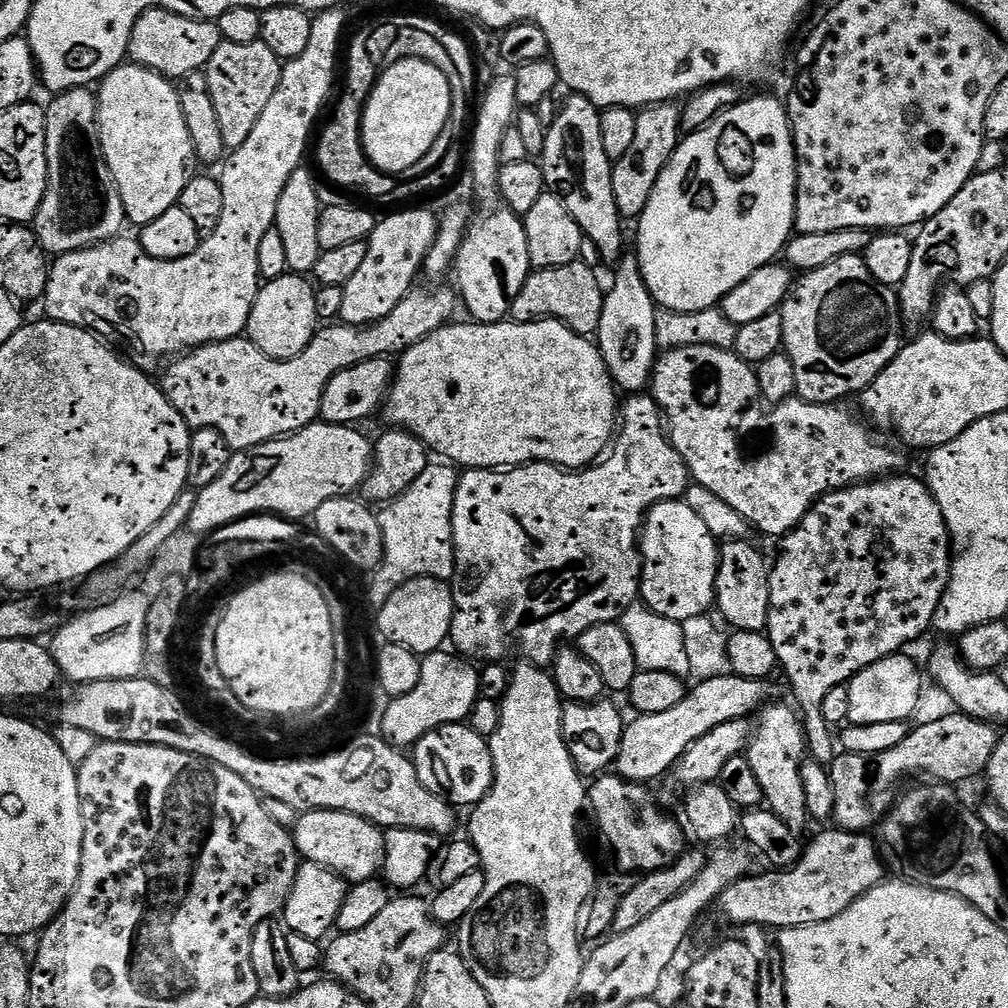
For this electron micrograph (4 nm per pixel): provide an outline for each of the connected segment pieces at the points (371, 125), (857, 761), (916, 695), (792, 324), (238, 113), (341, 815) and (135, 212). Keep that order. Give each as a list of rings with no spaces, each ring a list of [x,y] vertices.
[[[399,60],[379,73],[376,88],[364,108],[364,152],[385,174],[402,174],[434,146],[438,134],[452,117],[450,82],[438,66],[425,60]]]
[[[955,715],[940,716],[937,720],[913,727],[908,736],[894,746],[894,750],[876,752],[872,756],[864,752],[840,754],[830,764],[835,823],[840,823],[837,825],[846,832],[864,834],[869,831],[867,828],[875,829],[881,823],[879,820],[891,813],[901,791],[900,783],[907,776],[916,776],[919,772],[925,772],[928,775],[925,777],[949,786],[960,786],[963,780],[972,780],[979,772],[980,775],[987,773],[1001,733],[985,720]]]
[[[897,654],[894,656],[887,656],[886,658],[882,658],[878,662],[874,662],[874,666],[866,666],[866,670],[862,670],[859,672],[857,676],[854,677],[853,680],[848,681],[846,687],[848,693],[850,694],[850,714],[847,718],[847,723],[849,725],[854,724],[877,724],[878,722],[898,722],[899,720],[908,722],[911,721],[911,716],[915,714],[916,707],[920,704],[920,672],[922,676],[922,668],[915,664],[914,661],[911,660],[910,657],[904,656],[908,654]]]
[[[863,255],[838,258],[834,262],[830,262],[830,266],[822,266],[822,270],[803,273],[793,283],[791,292],[789,292],[783,304],[780,305],[778,311],[782,318],[782,334],[784,335],[783,351],[787,352],[788,357],[794,362],[796,396],[811,404],[836,404],[837,402],[844,402],[847,396],[852,396],[855,392],[856,395],[863,393],[864,389],[869,388],[874,382],[874,378],[878,378],[878,374],[882,374],[882,370],[886,370],[886,366],[890,366],[890,362],[900,353],[902,347],[900,335],[903,334],[905,325],[902,323],[897,289],[878,282],[878,278],[874,278],[870,274]]]
[[[221,39],[218,50],[214,50],[207,68],[203,71],[206,74],[206,82],[210,82],[210,98],[213,99],[214,110],[218,113],[225,149],[231,150],[242,146],[242,142],[250,138],[250,133],[254,130],[258,118],[262,118],[262,110],[266,110],[270,98],[274,98],[278,90],[281,67],[282,61],[274,54],[274,50],[270,50],[270,46],[266,46],[260,39],[254,42],[230,42]]]
[[[329,808],[308,810],[294,827],[296,851],[307,863],[317,864],[338,874],[349,885],[373,879],[381,871],[384,858],[384,832],[366,818]]]
[[[121,63],[99,81],[96,124],[100,128],[100,145],[110,166],[110,174],[114,174],[118,194],[122,194],[127,223],[143,226],[154,222],[158,214],[166,214],[166,210],[177,207],[182,190],[186,190],[194,175],[192,167],[197,167],[198,161],[194,142],[190,142],[190,130],[186,130],[186,118],[182,118],[182,102],[178,102],[176,84],[141,64]]]

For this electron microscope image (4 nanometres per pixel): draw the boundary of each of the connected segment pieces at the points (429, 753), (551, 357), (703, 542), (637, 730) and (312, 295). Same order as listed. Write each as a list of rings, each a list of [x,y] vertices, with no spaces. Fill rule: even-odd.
[[[464,722],[430,730],[414,745],[410,759],[416,766],[422,786],[453,806],[475,806],[494,782],[494,762],[488,740],[474,734],[474,730]]]
[[[536,320],[532,324],[518,324],[515,322],[501,322],[499,324],[478,324],[475,322],[467,322],[468,324],[456,324],[457,322],[449,322],[443,328],[434,330],[434,334],[430,334],[426,338],[422,338],[422,342],[418,342],[414,346],[410,346],[405,352],[399,353],[398,363],[394,368],[394,379],[388,394],[388,399],[382,408],[382,416],[389,421],[389,425],[404,429],[405,432],[412,432],[424,445],[433,453],[436,452],[437,457],[443,458],[445,461],[451,462],[453,465],[459,466],[461,469],[470,468],[494,468],[497,470],[507,470],[515,468],[521,464],[555,464],[558,468],[565,470],[583,470],[593,462],[599,461],[605,455],[606,449],[613,443],[614,437],[618,432],[618,400],[616,404],[616,396],[618,397],[618,389],[612,382],[612,375],[608,373],[606,362],[602,358],[599,347],[589,337],[579,336],[575,330],[568,328],[561,320]]]
[[[664,500],[650,508],[640,529],[638,547],[642,561],[640,596],[655,615],[683,622],[705,615],[708,607],[713,607],[721,545],[687,502]]]
[[[731,674],[701,680],[695,686],[697,688],[684,695],[678,706],[665,710],[663,714],[637,715],[636,721],[625,727],[620,753],[614,765],[615,771],[625,780],[649,782],[658,779],[663,772],[671,773],[692,743],[723,723],[751,717],[751,712],[759,713],[773,699],[771,696],[777,688],[770,679],[751,680]]]
[[[285,274],[261,287],[250,310],[246,336],[254,346],[258,346],[258,350],[262,350],[262,354],[272,360],[294,358],[310,346],[317,331],[316,288],[311,279],[300,274]]]

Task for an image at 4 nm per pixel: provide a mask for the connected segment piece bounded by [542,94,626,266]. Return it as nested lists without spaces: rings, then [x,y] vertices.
[[[572,94],[569,97],[564,109],[557,114],[556,121],[547,125],[548,137],[542,157],[544,183],[562,198],[566,210],[570,210],[570,218],[574,218],[583,230],[584,238],[598,246],[603,263],[615,266],[626,252],[625,225],[614,202],[613,161],[609,160],[602,146],[601,109],[591,104],[585,96]]]

